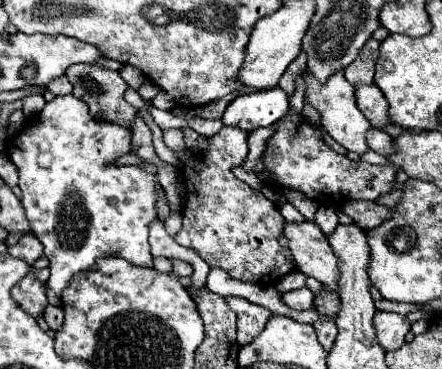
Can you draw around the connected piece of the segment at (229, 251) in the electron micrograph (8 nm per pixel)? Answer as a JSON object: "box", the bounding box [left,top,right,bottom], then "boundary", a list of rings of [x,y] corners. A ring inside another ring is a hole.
{"box":[176,127,296,285],"boundary":[[[222,127],[220,133],[208,139],[208,149],[190,155],[182,169],[182,183],[186,189],[184,223],[176,235],[180,245],[196,249],[210,265],[230,273],[240,281],[258,285],[272,285],[296,269],[288,247],[278,243],[284,231],[284,217],[278,207],[260,191],[250,189],[236,179],[232,169],[242,165],[248,155],[248,133],[238,127]],[[274,279],[274,281],[258,281]]]}

